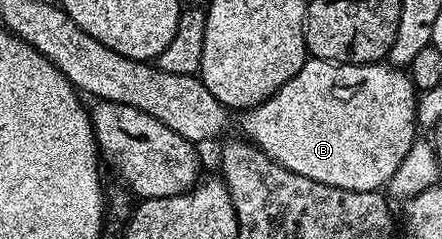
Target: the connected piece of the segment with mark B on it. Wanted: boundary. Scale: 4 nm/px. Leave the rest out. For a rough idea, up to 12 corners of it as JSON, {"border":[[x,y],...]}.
{"border":[[310,58],[241,135],[324,186],[376,192],[418,96],[389,62]]}

